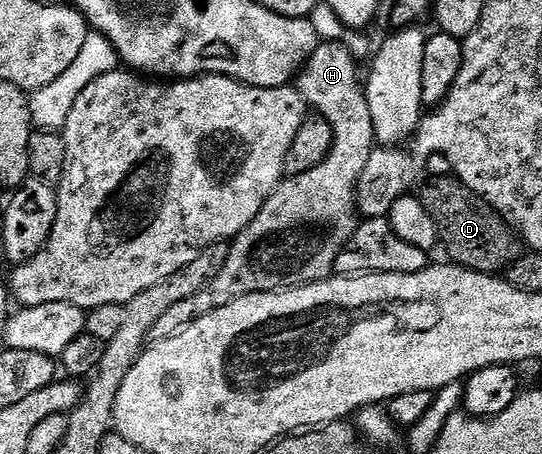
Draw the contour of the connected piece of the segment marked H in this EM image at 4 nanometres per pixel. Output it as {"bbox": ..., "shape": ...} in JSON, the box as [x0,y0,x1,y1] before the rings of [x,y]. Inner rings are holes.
{"bbox":[149,41,376,342],"shape":[[[322,41],[312,51],[312,55],[306,60],[296,77],[296,88],[305,98],[307,106],[316,108],[317,116],[328,119],[332,127],[334,142],[332,151],[320,163],[320,167],[312,167],[312,171],[304,171],[295,177],[287,176],[276,191],[260,207],[256,219],[244,227],[244,231],[233,238],[230,245],[228,263],[220,267],[220,275],[212,279],[192,299],[184,299],[184,303],[176,303],[164,314],[152,327],[149,335],[151,342],[163,341],[174,337],[180,331],[184,331],[196,319],[216,311],[220,307],[228,307],[241,297],[247,297],[253,293],[278,293],[282,289],[295,289],[298,285],[311,285],[317,281],[325,281],[334,273],[336,259],[340,259],[340,251],[346,246],[346,242],[352,239],[352,235],[358,230],[360,224],[360,212],[358,209],[358,184],[360,177],[364,175],[364,167],[368,167],[368,159],[376,147],[374,136],[374,124],[372,123],[372,111],[368,107],[366,98],[366,86],[363,74],[358,74],[359,58],[353,57],[344,47],[335,41]]]}

